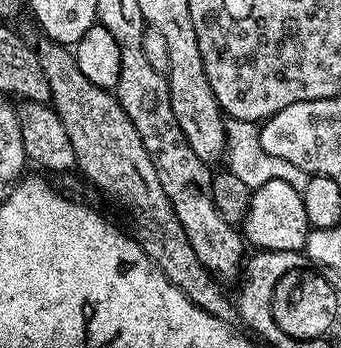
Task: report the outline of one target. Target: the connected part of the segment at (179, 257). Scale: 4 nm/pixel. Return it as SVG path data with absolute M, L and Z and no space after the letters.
M41 38L35 49L39 66L49 82L51 106L59 114L74 147L78 171L97 189L137 214L139 224L145 230L140 236L142 248L182 294L224 324L236 325L239 317L234 301L221 293L222 285L201 265L199 258L195 258L195 250L191 250L191 242L187 242L187 234L183 234L183 226L179 226L179 218L175 218L175 210L160 185L143 138L116 95L88 82L78 68L76 55L66 45Z

